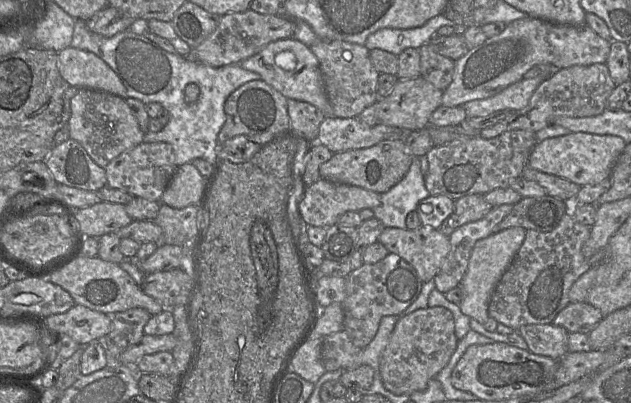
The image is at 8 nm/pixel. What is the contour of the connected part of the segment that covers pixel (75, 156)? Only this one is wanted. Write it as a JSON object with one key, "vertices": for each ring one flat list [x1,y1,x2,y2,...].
{"vertices":[[72,138,54,145,45,164,58,184,94,192,107,185,105,168,96,164]]}

